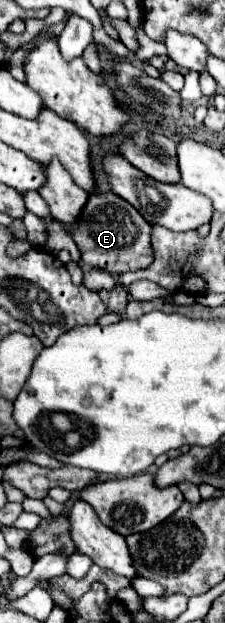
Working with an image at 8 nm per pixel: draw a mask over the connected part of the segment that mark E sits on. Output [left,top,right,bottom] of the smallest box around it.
[68,192,152,276]

